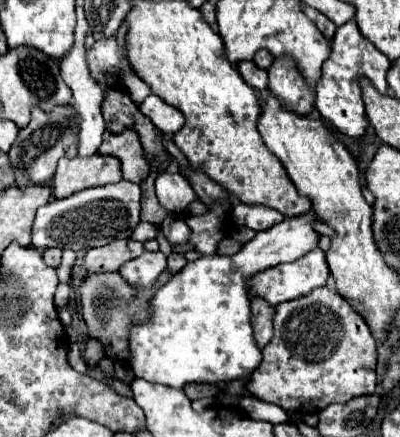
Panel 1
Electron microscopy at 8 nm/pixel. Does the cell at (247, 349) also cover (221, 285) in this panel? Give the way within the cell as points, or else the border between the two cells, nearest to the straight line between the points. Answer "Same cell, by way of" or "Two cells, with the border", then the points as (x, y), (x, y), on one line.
Same cell, by way of (212, 306)

